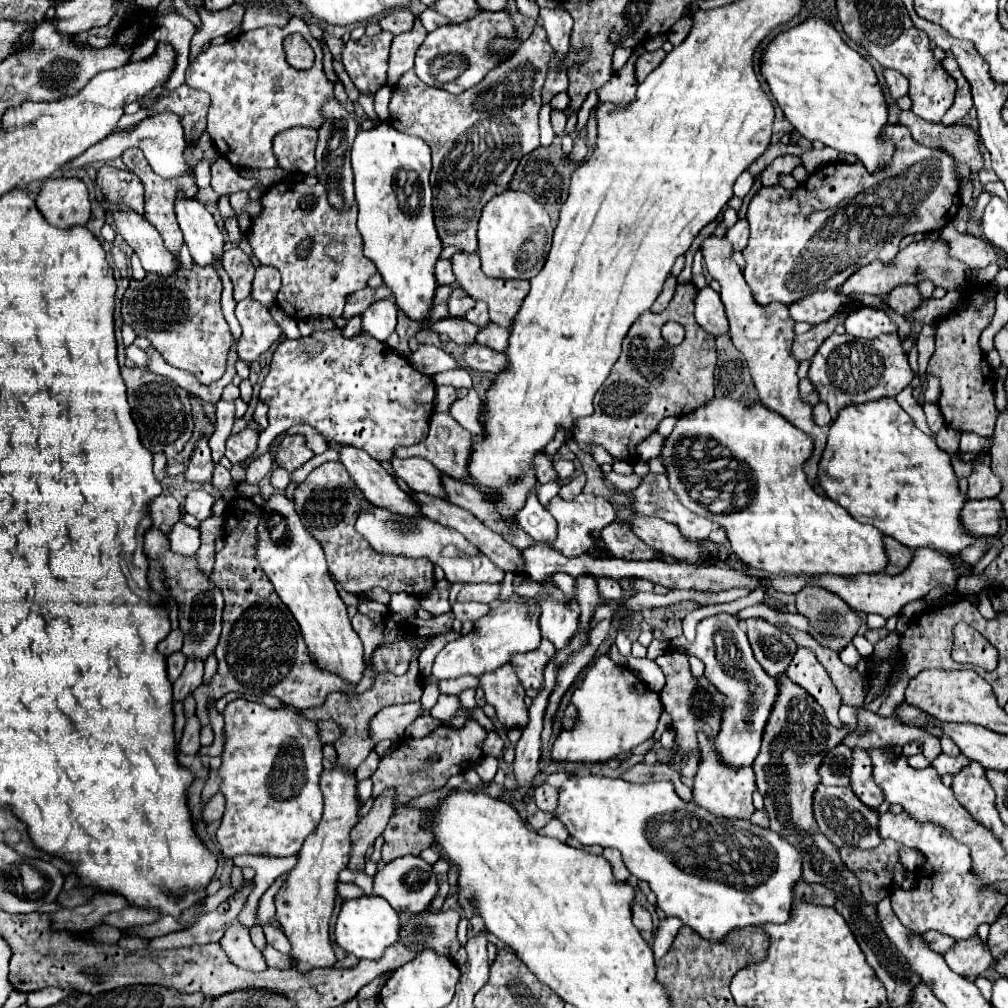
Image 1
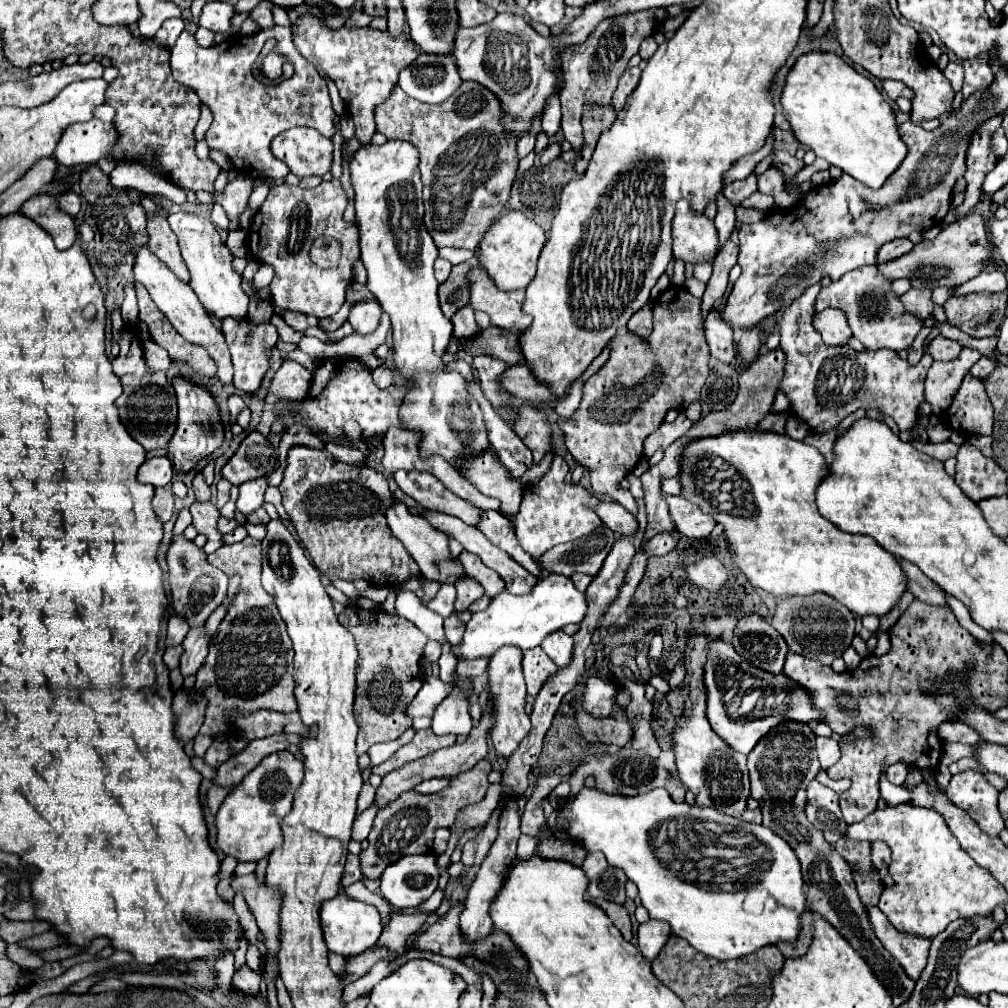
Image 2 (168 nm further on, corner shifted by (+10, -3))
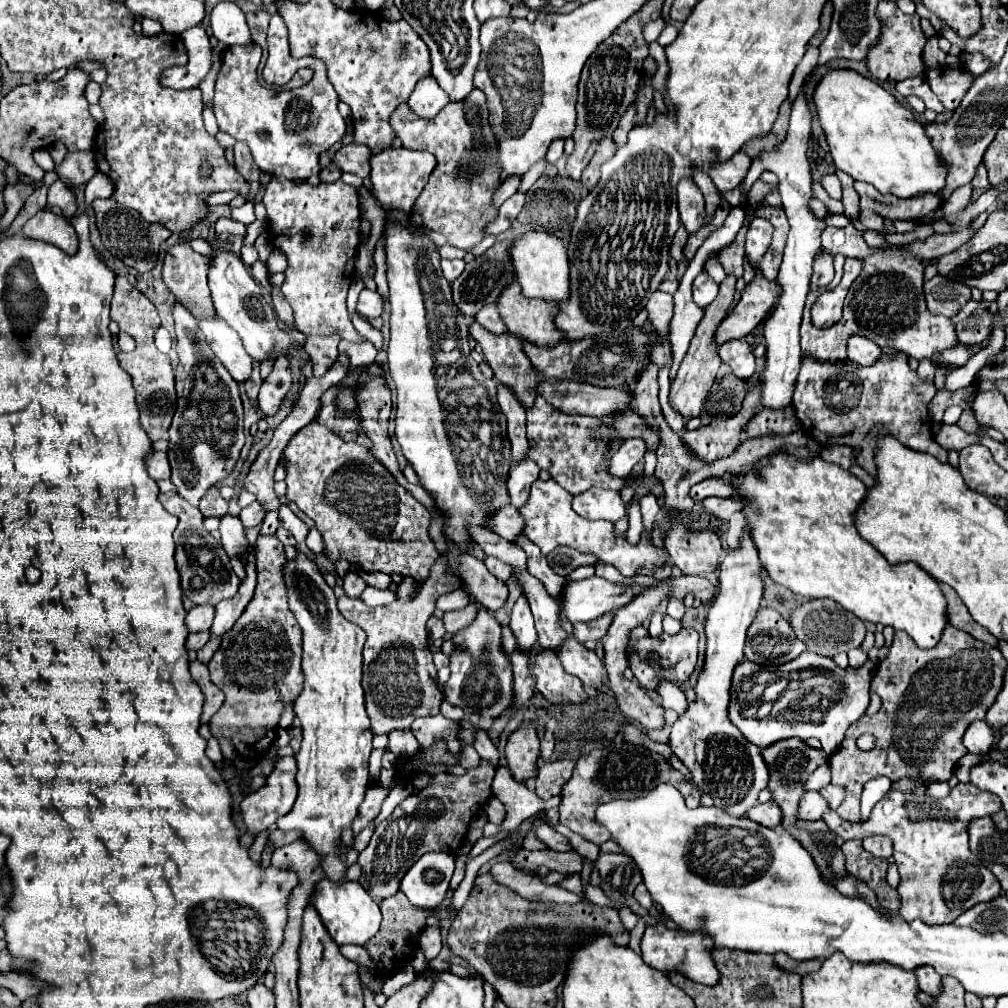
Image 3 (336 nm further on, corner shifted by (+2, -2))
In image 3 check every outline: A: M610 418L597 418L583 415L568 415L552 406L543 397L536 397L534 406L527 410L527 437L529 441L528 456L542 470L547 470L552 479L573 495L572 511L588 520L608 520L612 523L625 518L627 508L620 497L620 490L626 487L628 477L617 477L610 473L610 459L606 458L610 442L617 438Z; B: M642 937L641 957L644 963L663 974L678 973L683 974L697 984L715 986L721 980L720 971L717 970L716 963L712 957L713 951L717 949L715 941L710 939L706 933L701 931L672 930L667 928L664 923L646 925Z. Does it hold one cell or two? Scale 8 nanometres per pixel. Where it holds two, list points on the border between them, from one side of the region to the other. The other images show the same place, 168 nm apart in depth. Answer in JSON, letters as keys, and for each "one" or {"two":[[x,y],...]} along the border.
{"A":{"two":[[618,492],[613,489],[592,486],[573,495]]},"B":"one"}

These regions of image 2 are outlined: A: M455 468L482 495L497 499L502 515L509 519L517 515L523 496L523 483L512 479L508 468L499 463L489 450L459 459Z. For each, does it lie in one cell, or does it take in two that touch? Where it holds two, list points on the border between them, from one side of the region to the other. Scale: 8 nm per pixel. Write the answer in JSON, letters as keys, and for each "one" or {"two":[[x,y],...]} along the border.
{"A":"one"}

